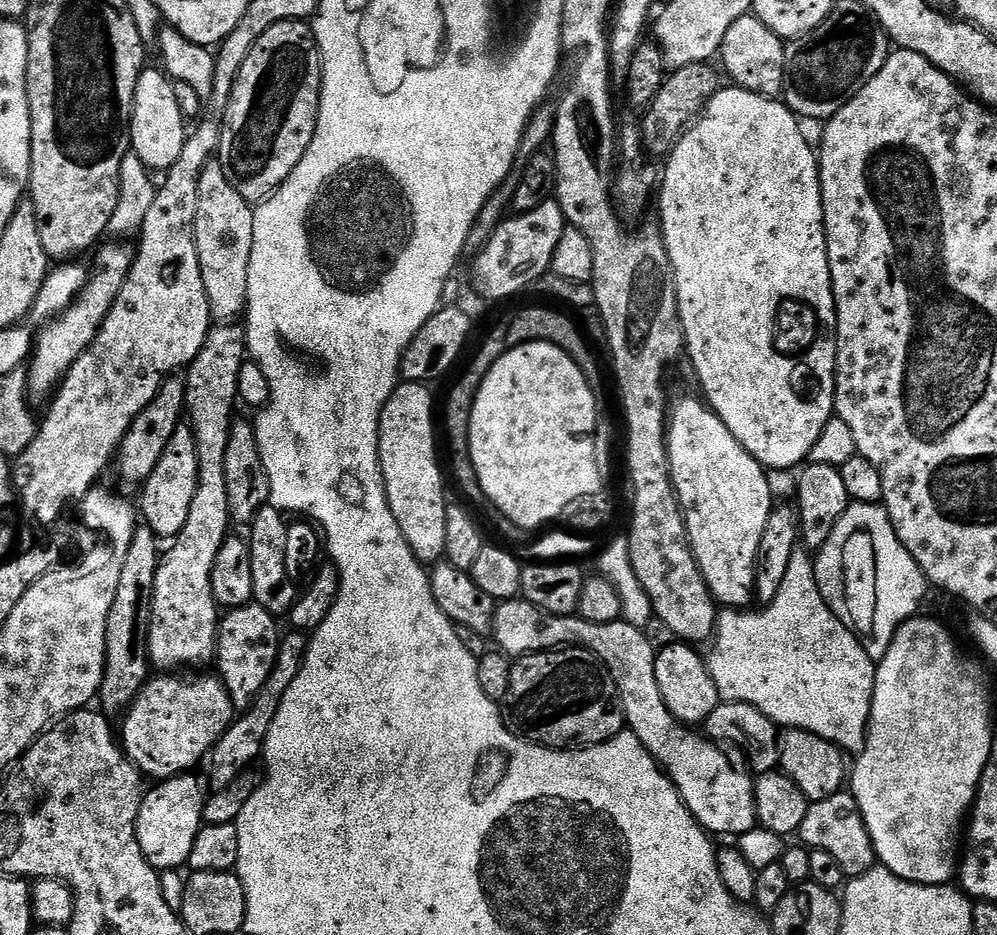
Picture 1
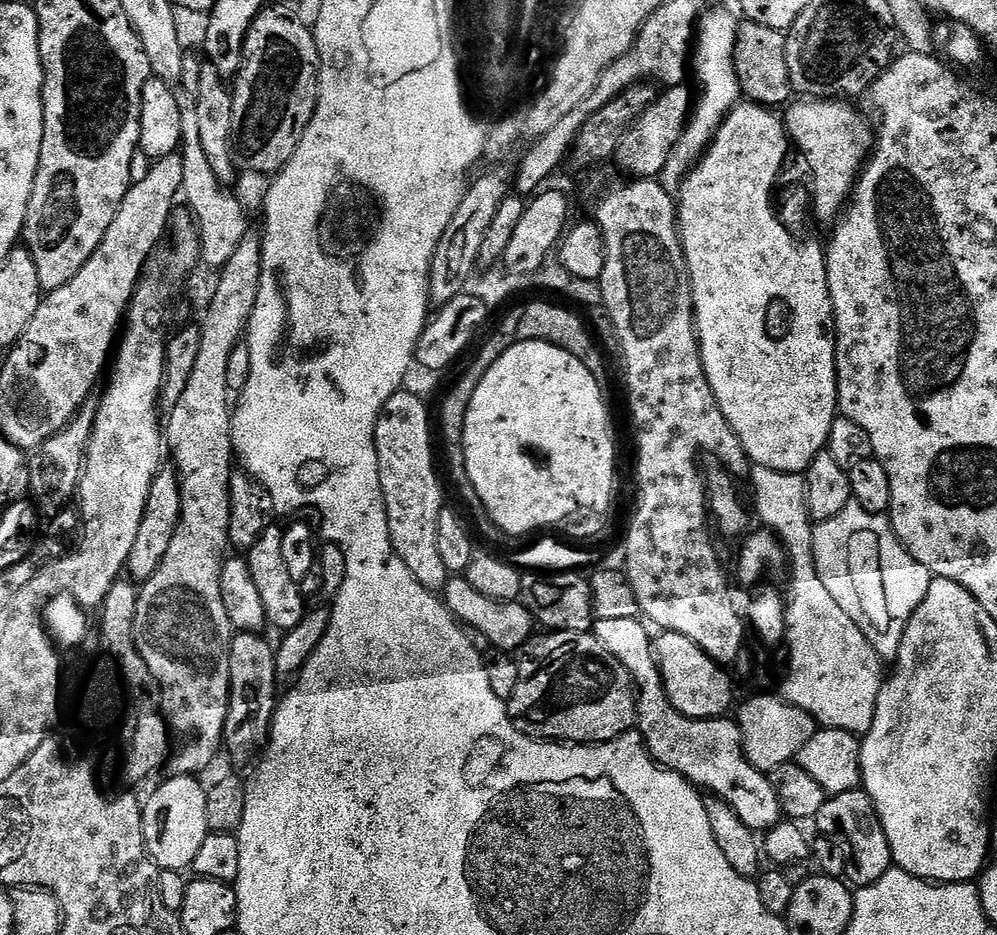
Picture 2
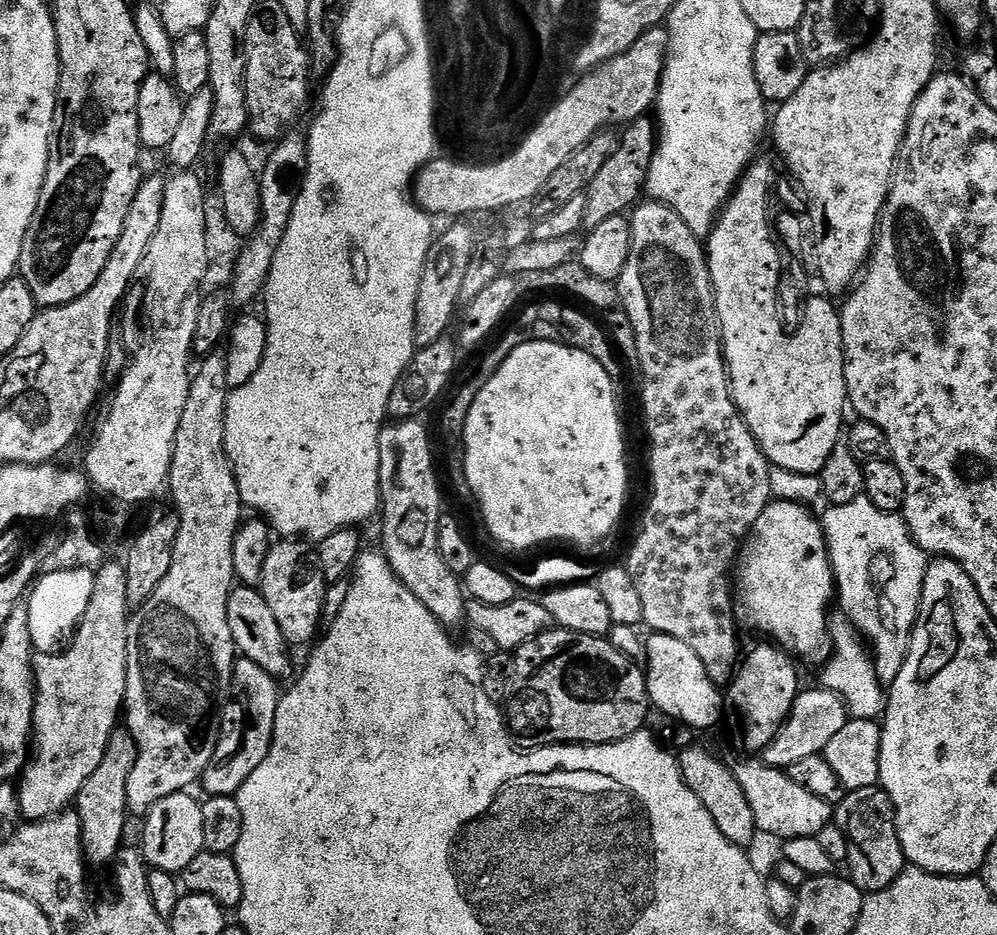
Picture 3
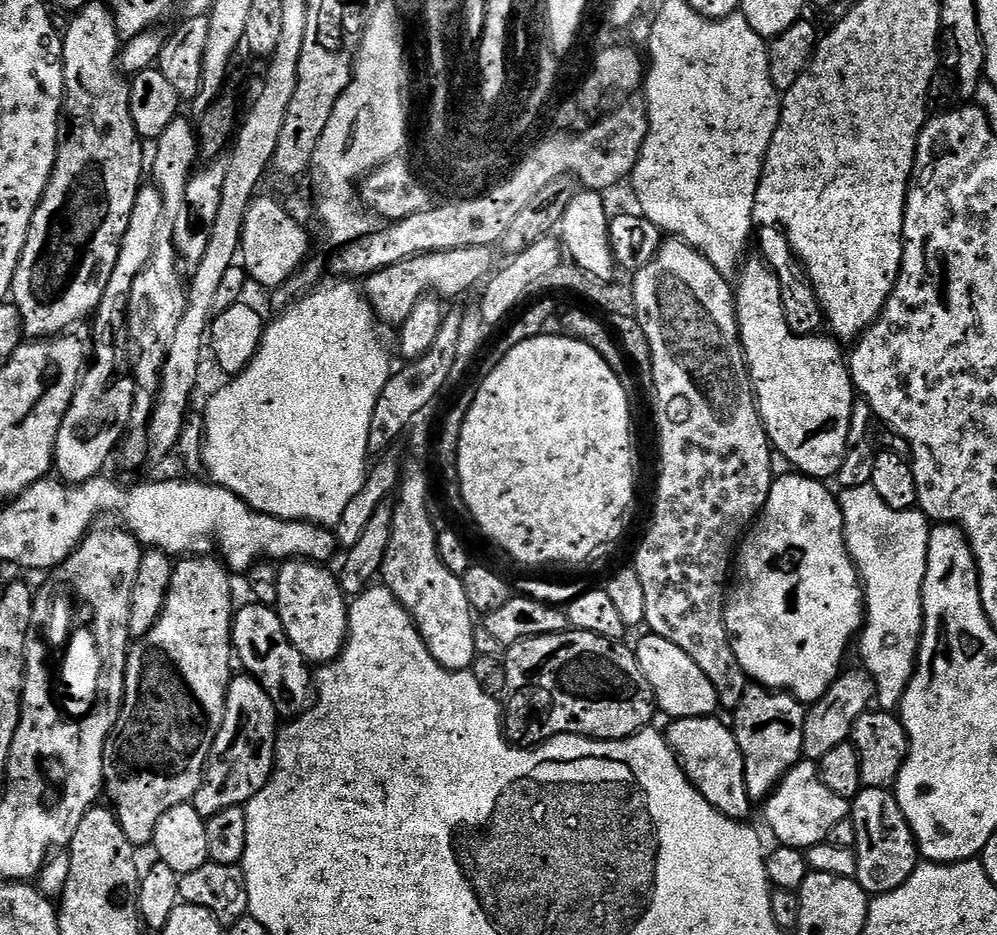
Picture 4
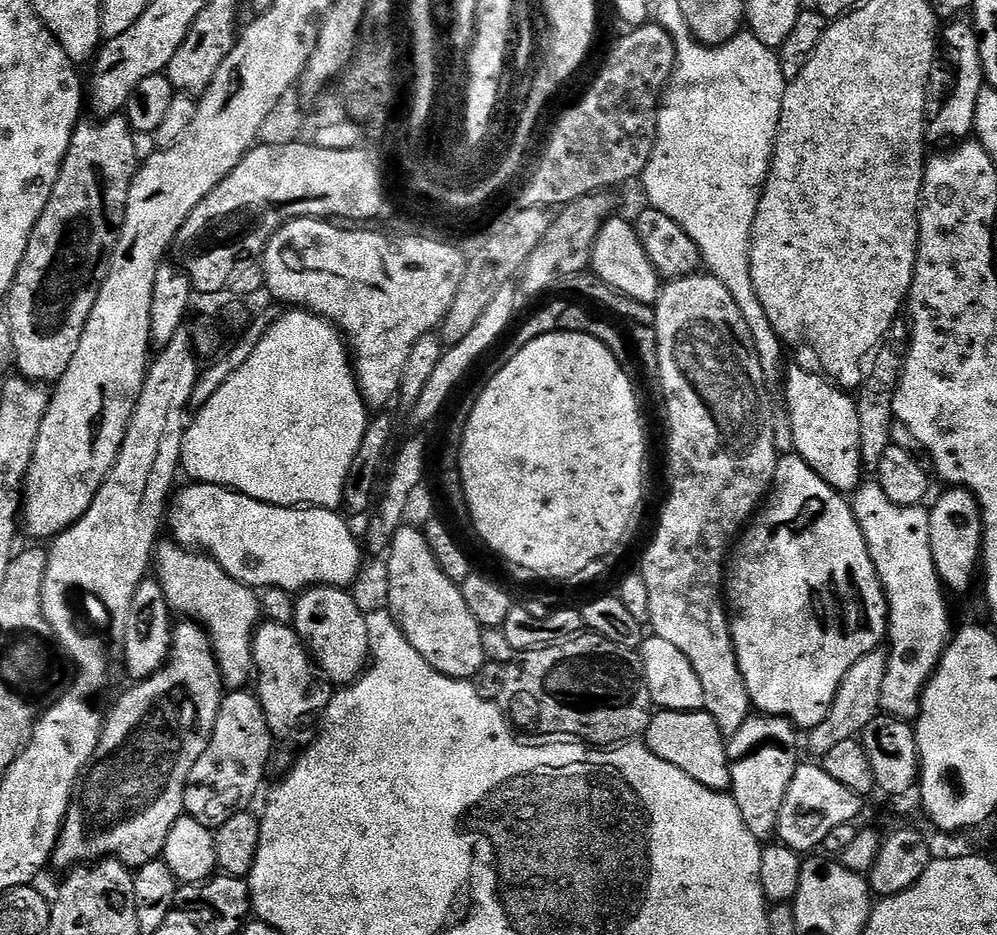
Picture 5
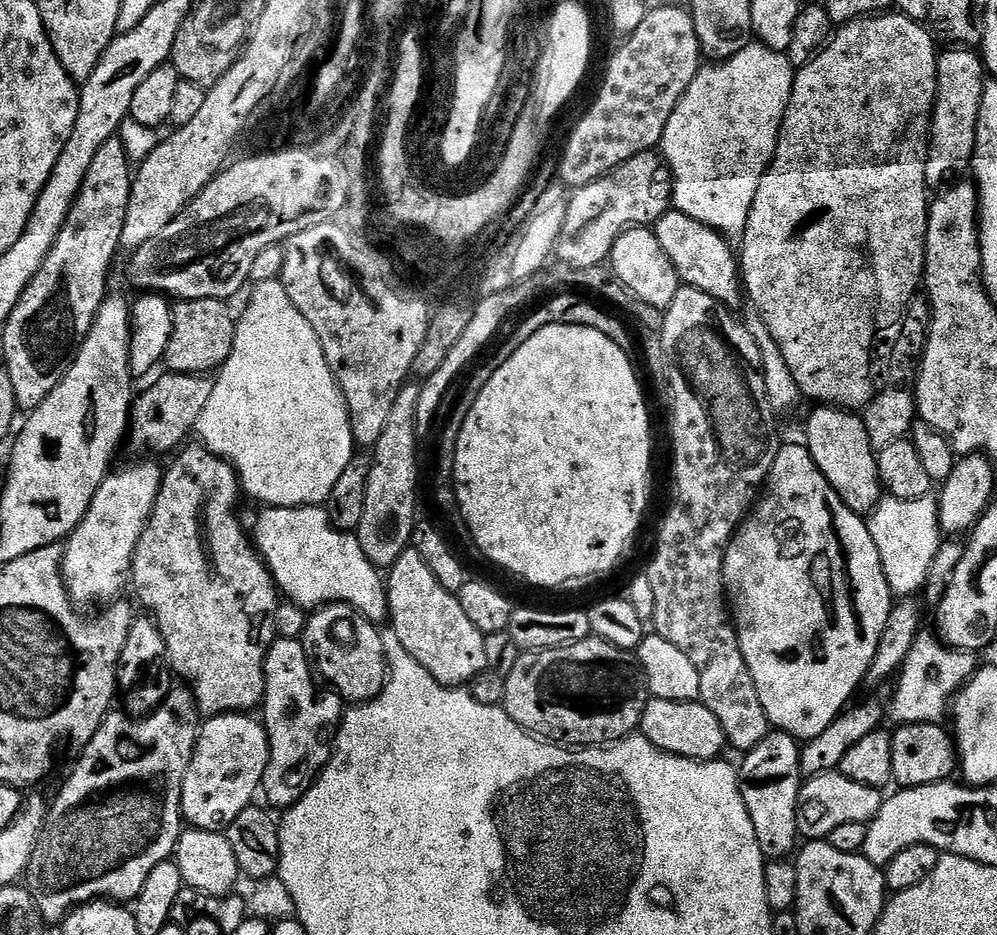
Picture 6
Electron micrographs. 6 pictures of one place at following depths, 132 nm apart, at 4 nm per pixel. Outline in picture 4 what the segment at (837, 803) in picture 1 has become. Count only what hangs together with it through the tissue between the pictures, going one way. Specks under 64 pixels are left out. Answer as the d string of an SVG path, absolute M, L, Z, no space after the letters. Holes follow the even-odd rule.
M861 787L860 793L850 801L850 819L856 839L854 879L872 898L890 890L898 890L898 886L902 886L902 882L906 882L906 878L914 874L921 854L895 795L886 788Z

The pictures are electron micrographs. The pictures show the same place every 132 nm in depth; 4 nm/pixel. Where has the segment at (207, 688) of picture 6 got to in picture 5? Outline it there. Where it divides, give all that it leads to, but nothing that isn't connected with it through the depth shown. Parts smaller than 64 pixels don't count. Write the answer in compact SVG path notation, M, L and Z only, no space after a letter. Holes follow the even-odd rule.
M171 538L165 540L165 544L157 543L154 548L154 576L166 594L169 609L206 629L225 689L243 689L254 676L252 638L262 620L259 595L230 578L211 556L184 548Z

